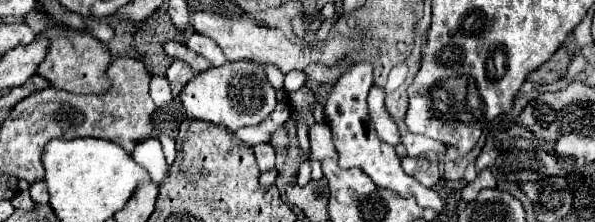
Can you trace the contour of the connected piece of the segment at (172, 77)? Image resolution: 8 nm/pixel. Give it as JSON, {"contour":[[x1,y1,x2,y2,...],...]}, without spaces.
{"contour":[[175,59,171,63,171,67,167,69,167,75,165,75,171,83,171,89,173,89,173,97,177,97,183,89,183,85,193,77,193,69,189,63,181,61,181,59]]}

